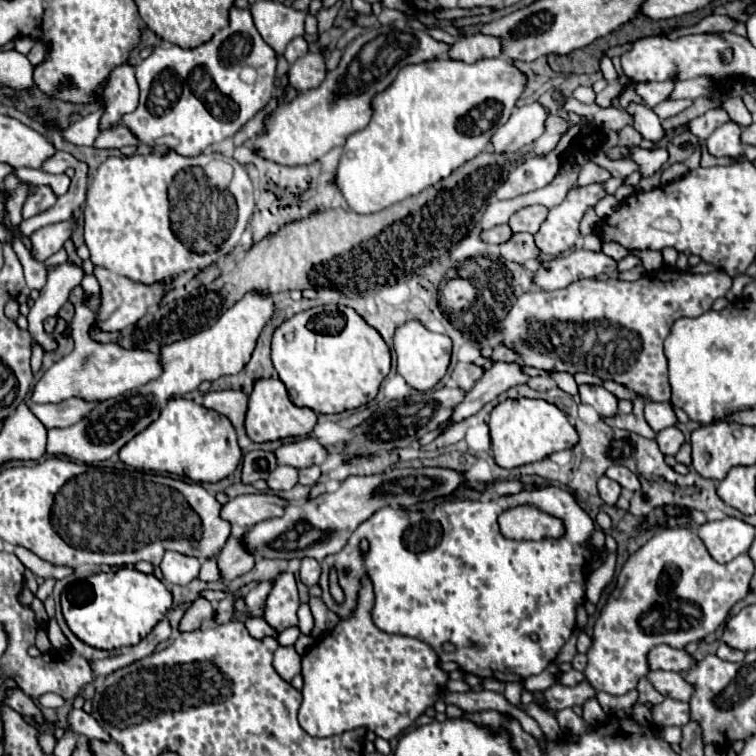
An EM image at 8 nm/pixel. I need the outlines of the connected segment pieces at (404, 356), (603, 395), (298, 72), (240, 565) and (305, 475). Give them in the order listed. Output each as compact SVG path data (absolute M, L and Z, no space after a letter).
M407 321L395 331L393 343L397 353L397 373L407 381L409 387L417 391L429 391L447 373L451 359L451 339L447 335L433 333L425 329L419 321Z
M579 385L579 397L581 403L591 405L601 417L611 417L617 411L617 397L603 385Z
M307 53L303 57L299 57L291 69L289 69L289 83L297 89L297 91L307 91L313 89L317 85L321 85L321 81L327 75L327 65L321 53Z
M231 535L229 541L225 543L225 549L221 551L221 557L217 557L219 569L223 571L223 577L227 581L245 575L247 571L253 569L255 565L255 557L253 553L245 547L245 543L241 541L243 535Z
M317 465L299 471L299 483L301 483L301 485L309 485L309 487L311 487L311 485L315 485L315 483L319 481L319 477L321 477L321 471L319 471Z

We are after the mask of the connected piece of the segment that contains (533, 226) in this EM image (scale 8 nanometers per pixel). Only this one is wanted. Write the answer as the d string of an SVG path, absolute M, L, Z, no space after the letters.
M535 205L533 209L521 209L517 211L511 219L509 219L509 225L513 231L525 231L525 233L531 233L535 235L539 225L545 221L547 217L547 207L543 205Z

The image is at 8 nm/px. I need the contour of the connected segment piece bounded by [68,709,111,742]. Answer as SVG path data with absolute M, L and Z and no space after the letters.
M73 709L69 713L69 727L75 731L80 738L111 741L110 735L97 723L93 715L86 713L83 709Z

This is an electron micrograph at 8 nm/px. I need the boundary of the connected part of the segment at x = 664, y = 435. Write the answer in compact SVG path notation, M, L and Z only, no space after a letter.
M667 427L663 431L657 433L657 439L659 443L659 449L665 453L665 455L675 455L683 443L683 433L677 429L677 427Z

